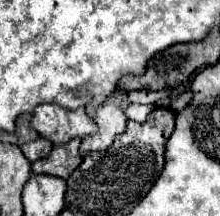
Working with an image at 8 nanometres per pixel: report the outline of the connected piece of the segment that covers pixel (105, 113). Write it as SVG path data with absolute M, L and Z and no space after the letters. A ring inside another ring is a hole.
M103 103L99 105L95 111L93 107L89 105L87 107L87 115L97 123L97 133L91 135L91 137L85 137L81 141L81 155L89 155L93 151L103 151L107 149L117 135L121 135L125 131L125 125L127 125L127 117L123 113L123 109L119 109L117 105L113 103Z

